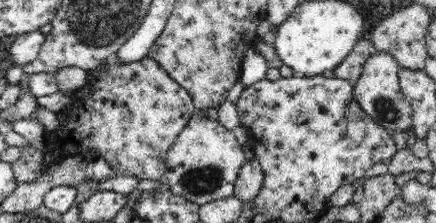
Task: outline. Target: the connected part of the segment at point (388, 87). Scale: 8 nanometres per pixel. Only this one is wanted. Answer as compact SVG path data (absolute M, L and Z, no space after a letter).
M376 52L368 56L366 64L362 66L361 75L354 82L354 97L368 116L389 132L396 130L407 131L411 128L413 110L400 90L399 72L401 66L398 61L386 52Z

